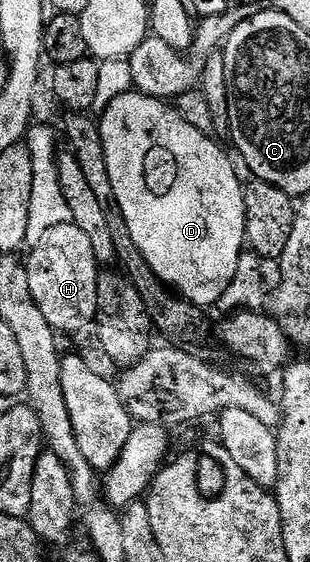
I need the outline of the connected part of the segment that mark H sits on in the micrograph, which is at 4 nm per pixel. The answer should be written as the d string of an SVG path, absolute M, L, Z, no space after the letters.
M72 221L56 225L56 229L48 229L29 250L30 260L27 258L24 263L28 285L36 305L40 305L40 313L48 317L48 325L55 332L63 333L82 331L89 323L93 324L98 314L100 264L94 255L92 241L84 237L84 229Z

